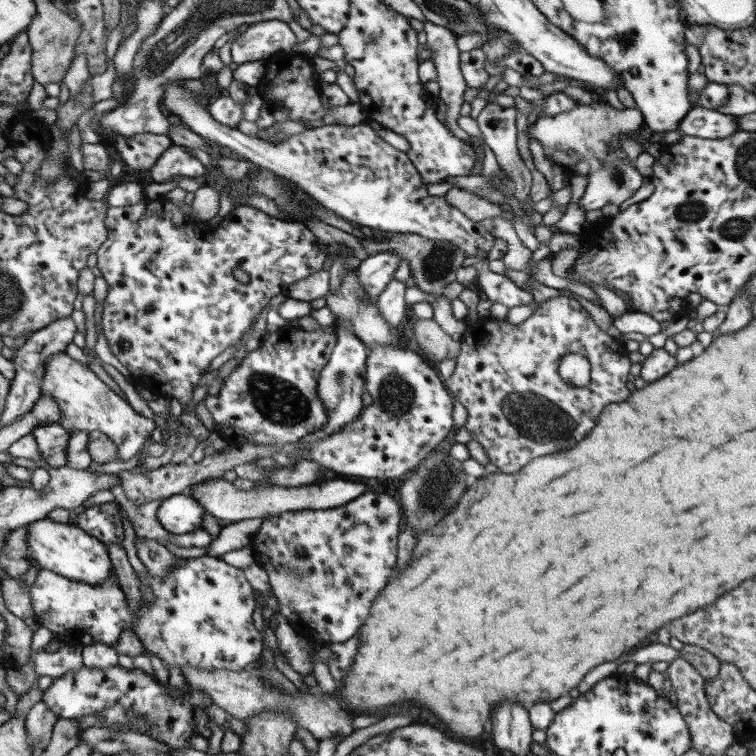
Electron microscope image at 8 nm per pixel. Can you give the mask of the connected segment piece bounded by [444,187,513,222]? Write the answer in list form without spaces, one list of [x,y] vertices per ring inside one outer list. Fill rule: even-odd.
[[[452,188],[444,198],[474,222],[482,222],[490,217],[513,220],[512,214],[503,205],[488,202],[466,189]]]

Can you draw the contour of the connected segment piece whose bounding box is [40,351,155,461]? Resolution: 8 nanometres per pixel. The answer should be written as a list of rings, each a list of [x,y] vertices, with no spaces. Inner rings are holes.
[[[64,351],[54,353],[44,363],[44,377],[40,388],[41,394],[52,396],[60,406],[62,415],[59,423],[62,428],[66,428],[69,434],[74,434],[76,430],[88,433],[98,430],[106,433],[119,446],[119,460],[130,460],[142,449],[144,442],[150,438],[154,430],[153,419],[136,412],[126,399],[112,391],[88,365],[76,361]]]

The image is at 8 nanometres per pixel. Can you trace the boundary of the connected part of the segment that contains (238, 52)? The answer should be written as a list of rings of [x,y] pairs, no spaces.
[[[269,20],[250,25],[232,41],[232,63],[240,65],[271,59],[292,50],[296,34],[287,21]]]

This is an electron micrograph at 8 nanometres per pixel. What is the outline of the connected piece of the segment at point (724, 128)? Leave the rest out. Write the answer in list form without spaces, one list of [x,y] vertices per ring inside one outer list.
[[[691,107],[677,129],[683,136],[698,136],[705,139],[721,139],[740,132],[734,116],[720,114],[706,107]]]

